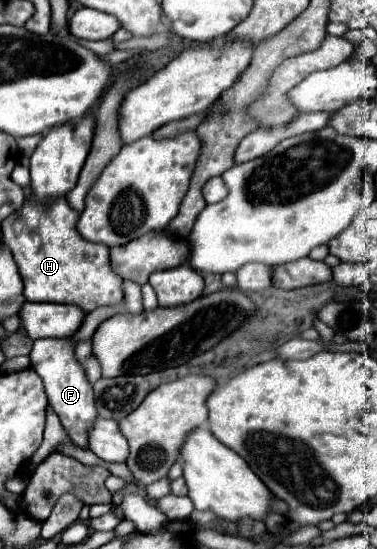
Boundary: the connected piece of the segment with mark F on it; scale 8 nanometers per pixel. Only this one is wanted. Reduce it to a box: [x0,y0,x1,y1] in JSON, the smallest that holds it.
[31,338,97,448]

